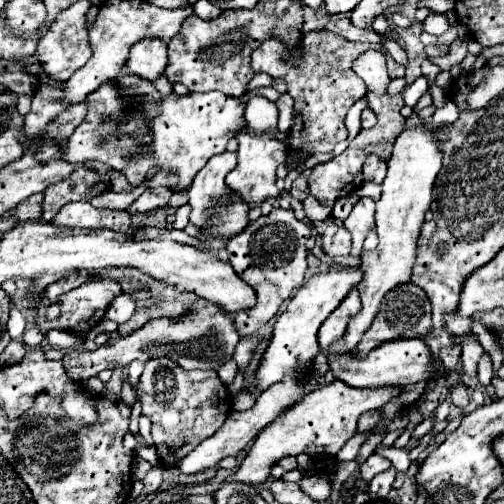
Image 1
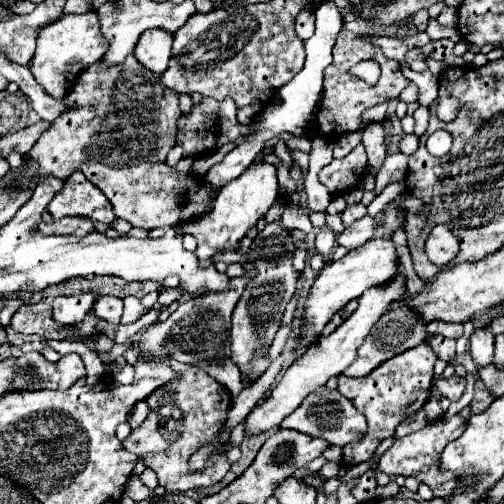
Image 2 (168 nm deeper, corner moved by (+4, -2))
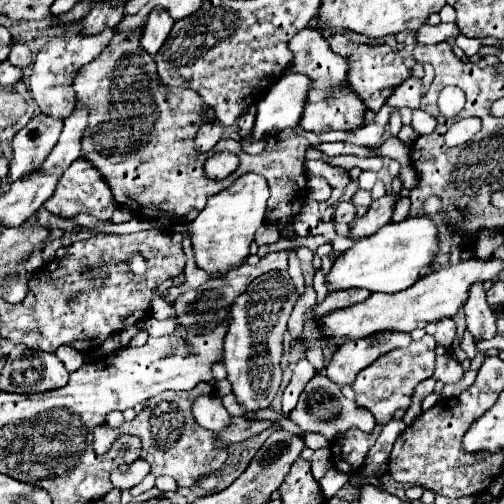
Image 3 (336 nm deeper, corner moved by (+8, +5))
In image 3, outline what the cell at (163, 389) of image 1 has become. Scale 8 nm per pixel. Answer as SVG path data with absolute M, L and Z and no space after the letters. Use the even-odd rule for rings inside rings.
M198 383L190 391L164 391L148 401L142 413L138 413L132 421L120 427L120 433L130 433L140 437L142 441L142 459L150 463L152 475L168 475L176 479L178 487L192 487L202 477L218 471L226 459L228 449L218 447L216 433L200 427L192 415L192 403L200 395L214 393L210 383Z

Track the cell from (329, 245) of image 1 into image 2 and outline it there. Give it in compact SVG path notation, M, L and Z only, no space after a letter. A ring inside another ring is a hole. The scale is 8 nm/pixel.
M364 216L360 220L356 220L352 226L348 226L340 236L338 236L338 244L348 248L348 250L354 250L362 244L366 244L372 236L374 236L374 230L380 226L378 220L370 218L370 216Z

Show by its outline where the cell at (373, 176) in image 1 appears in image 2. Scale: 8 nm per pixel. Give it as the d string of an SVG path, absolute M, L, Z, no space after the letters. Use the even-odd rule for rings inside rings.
M374 122L362 130L362 144L368 154L368 166L370 168L382 168L386 158L386 140L384 140L384 126L380 122Z

